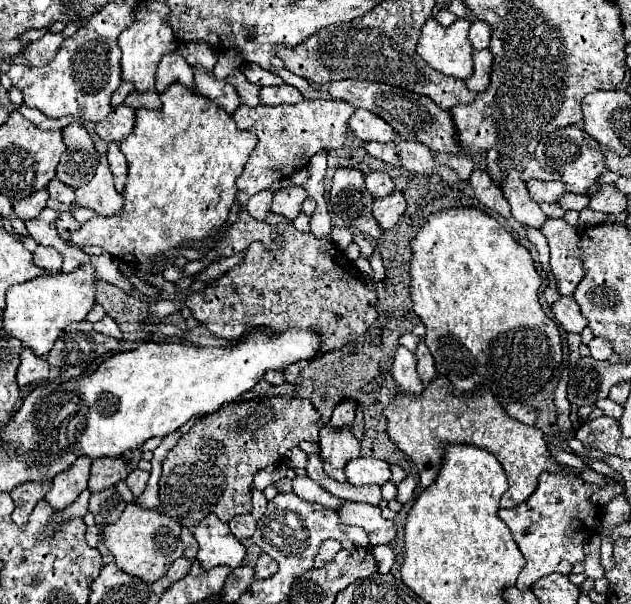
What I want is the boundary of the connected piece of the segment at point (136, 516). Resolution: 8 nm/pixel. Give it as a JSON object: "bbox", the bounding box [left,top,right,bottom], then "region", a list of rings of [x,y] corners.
{"bbox":[103,503,183,583],"region":[[[129,503],[121,517],[103,529],[103,543],[113,553],[119,569],[133,577],[139,577],[145,583],[155,583],[167,573],[169,565],[183,555],[183,543],[179,535],[181,535],[179,521],[163,513],[141,509],[139,505]]]}

